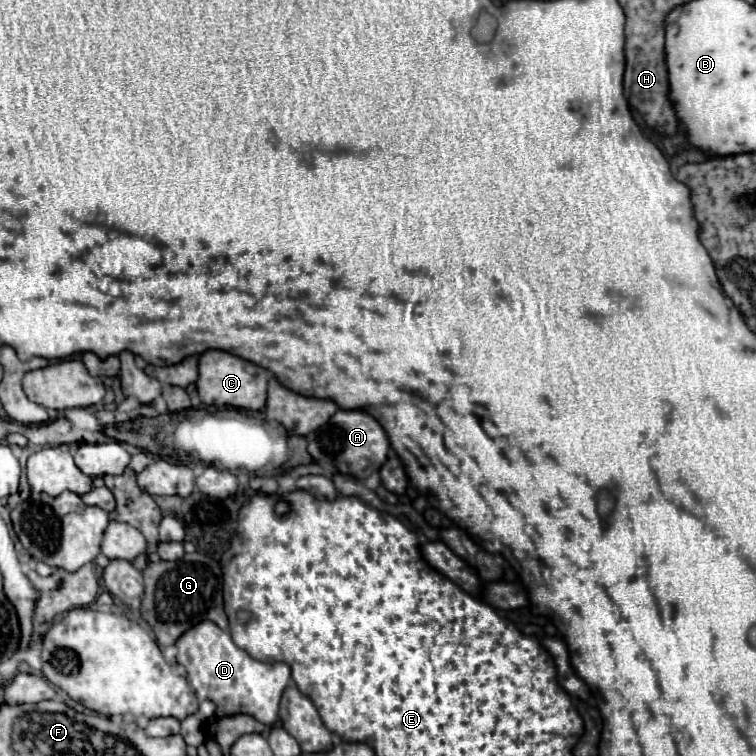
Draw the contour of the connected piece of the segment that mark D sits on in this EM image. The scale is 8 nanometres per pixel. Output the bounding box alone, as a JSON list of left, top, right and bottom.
[175,620,291,726]

